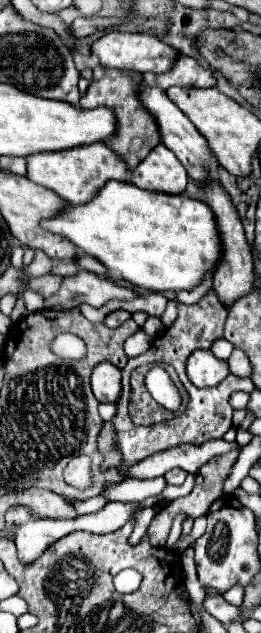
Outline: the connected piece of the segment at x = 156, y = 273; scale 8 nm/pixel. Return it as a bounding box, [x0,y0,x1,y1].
[45,180,223,292]

